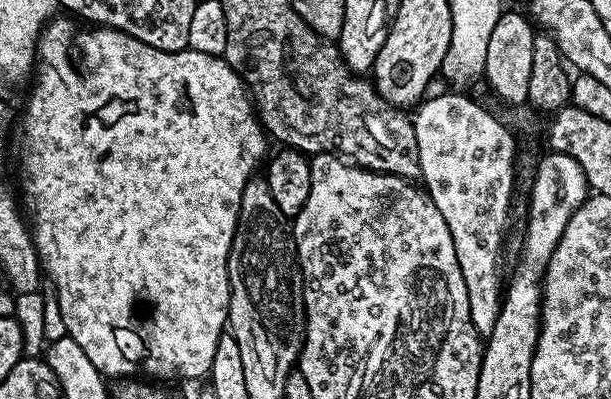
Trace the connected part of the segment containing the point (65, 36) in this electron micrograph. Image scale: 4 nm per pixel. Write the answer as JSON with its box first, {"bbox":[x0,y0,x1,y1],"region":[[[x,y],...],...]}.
{"bbox":[18,17,268,379],"region":[[[54,17],[54,18],[52,18],[52,19],[50,19],[50,21],[49,21],[49,22],[48,22],[48,23],[47,23],[47,24],[46,24],[46,26],[45,26],[45,27],[44,27],[44,28],[43,28],[43,30],[42,30],[42,34],[41,34],[41,35],[40,35],[40,37],[39,37],[39,39],[38,39],[38,44],[37,44],[37,60],[36,60],[36,70],[35,70],[35,71],[34,71],[34,72],[33,72],[33,75],[32,75],[32,86],[31,86],[31,87],[30,87],[30,88],[29,88],[29,91],[30,91],[30,90],[31,90],[31,91],[30,91],[30,100],[28,100],[28,101],[27,101],[27,103],[26,103],[26,112],[24,112],[24,113],[23,113],[23,115],[22,115],[22,152],[20,152],[20,153],[19,153],[19,155],[18,155],[18,163],[19,163],[19,165],[20,165],[20,166],[22,166],[22,191],[23,191],[23,193],[24,193],[24,194],[26,194],[26,203],[25,203],[25,199],[24,199],[24,207],[25,207],[25,210],[26,210],[26,211],[27,211],[27,212],[28,212],[28,223],[29,223],[29,226],[30,226],[30,227],[31,227],[31,228],[32,228],[32,232],[33,232],[33,239],[34,239],[34,243],[35,243],[35,248],[36,248],[36,250],[37,250],[37,251],[38,251],[38,259],[39,259],[39,261],[40,261],[40,263],[41,263],[41,270],[42,270],[42,271],[43,271],[43,272],[44,272],[44,273],[45,273],[45,276],[46,276],[46,277],[47,277],[47,278],[48,278],[48,279],[49,279],[49,280],[52,280],[52,281],[53,281],[53,282],[54,282],[54,283],[55,283],[55,289],[56,289],[56,290],[58,290],[58,297],[59,297],[59,305],[60,305],[60,312],[61,312],[61,314],[62,314],[62,317],[64,317],[64,324],[65,324],[65,325],[67,325],[67,335],[71,335],[71,337],[72,337],[72,338],[73,338],[73,339],[74,339],[74,340],[75,340],[75,341],[76,341],[76,345],[80,345],[80,349],[84,349],[84,353],[88,353],[88,361],[92,361],[92,365],[96,365],[96,369],[97,369],[97,370],[98,370],[98,371],[100,371],[100,372],[102,372],[102,374],[103,374],[103,376],[106,376],[106,377],[134,377],[134,376],[137,376],[137,375],[138,375],[138,374],[139,374],[139,373],[141,373],[141,374],[142,374],[142,375],[143,375],[143,376],[146,376],[146,375],[155,375],[155,377],[156,377],[156,378],[158,378],[158,379],[170,379],[170,378],[172,378],[172,377],[173,377],[173,375],[183,375],[183,377],[184,377],[184,378],[186,378],[186,379],[198,379],[198,378],[200,378],[200,377],[201,377],[201,375],[202,375],[202,378],[203,378],[203,377],[206,377],[206,376],[209,376],[209,374],[210,374],[210,366],[211,366],[211,365],[212,365],[212,357],[216,357],[216,345],[217,345],[217,344],[218,344],[218,342],[219,342],[219,341],[220,341],[220,337],[221,337],[221,336],[222,336],[222,334],[224,334],[224,328],[225,328],[225,327],[226,327],[226,326],[227,326],[227,323],[228,323],[228,320],[229,320],[229,317],[230,317],[230,278],[229,278],[229,277],[228,277],[228,253],[229,253],[229,252],[230,252],[230,250],[231,250],[231,249],[232,249],[232,241],[233,241],[233,240],[234,240],[234,235],[235,235],[235,233],[236,233],[236,232],[238,232],[238,214],[239,214],[239,213],[240,213],[240,201],[241,201],[241,200],[242,200],[242,198],[243,198],[243,197],[244,197],[244,189],[245,189],[245,188],[246,188],[246,187],[247,187],[247,186],[248,186],[248,184],[250,184],[250,181],[251,181],[251,179],[253,179],[253,178],[255,178],[255,175],[256,175],[256,172],[257,172],[257,171],[254,171],[254,170],[256,170],[256,169],[257,169],[257,167],[258,167],[258,162],[260,162],[260,163],[259,163],[259,167],[260,167],[260,164],[261,164],[261,163],[262,163],[262,162],[263,162],[263,160],[265,160],[265,159],[266,159],[266,158],[267,158],[267,155],[266,155],[266,143],[267,143],[267,144],[268,144],[268,136],[267,136],[267,134],[266,134],[266,132],[265,132],[265,130],[264,130],[264,128],[263,128],[263,126],[262,126],[262,124],[261,124],[261,123],[259,123],[259,122],[258,122],[258,116],[257,116],[257,114],[256,114],[256,107],[255,107],[255,104],[254,104],[254,103],[253,103],[253,102],[252,102],[252,95],[251,95],[251,92],[250,92],[250,91],[249,91],[249,90],[248,90],[248,88],[247,88],[247,86],[246,86],[246,84],[245,84],[245,83],[243,83],[243,82],[242,82],[242,79],[241,79],[241,77],[240,77],[240,76],[239,76],[239,75],[238,75],[238,74],[237,74],[237,73],[236,73],[236,72],[235,72],[235,71],[234,71],[234,70],[233,70],[233,69],[232,69],[232,68],[231,68],[231,67],[229,67],[229,66],[228,66],[228,65],[227,65],[227,64],[226,64],[226,60],[225,60],[225,58],[222,58],[222,57],[219,57],[219,56],[216,56],[216,55],[209,55],[209,54],[208,54],[208,53],[200,53],[200,52],[199,52],[199,51],[192,51],[192,50],[189,50],[189,49],[187,49],[187,50],[185,50],[185,51],[161,51],[161,50],[160,50],[160,49],[152,49],[152,45],[144,45],[144,41],[136,41],[136,37],[132,37],[132,36],[131,36],[131,35],[129,35],[129,34],[128,34],[128,33],[124,33],[124,32],[123,32],[123,31],[118,31],[118,30],[116,30],[116,29],[115,29],[115,27],[104,27],[104,26],[101,26],[101,25],[90,25],[90,26],[86,26],[86,25],[82,25],[82,28],[80,28],[80,29],[79,29],[79,31],[78,31],[78,27],[77,27],[77,25],[78,25],[78,26],[79,26],[79,24],[78,24],[78,23],[77,23],[77,22],[75,22],[75,20],[74,20],[74,19],[73,19],[73,18],[70,18],[70,17],[65,17],[65,18],[66,18],[66,19],[60,19],[60,17]]]}

